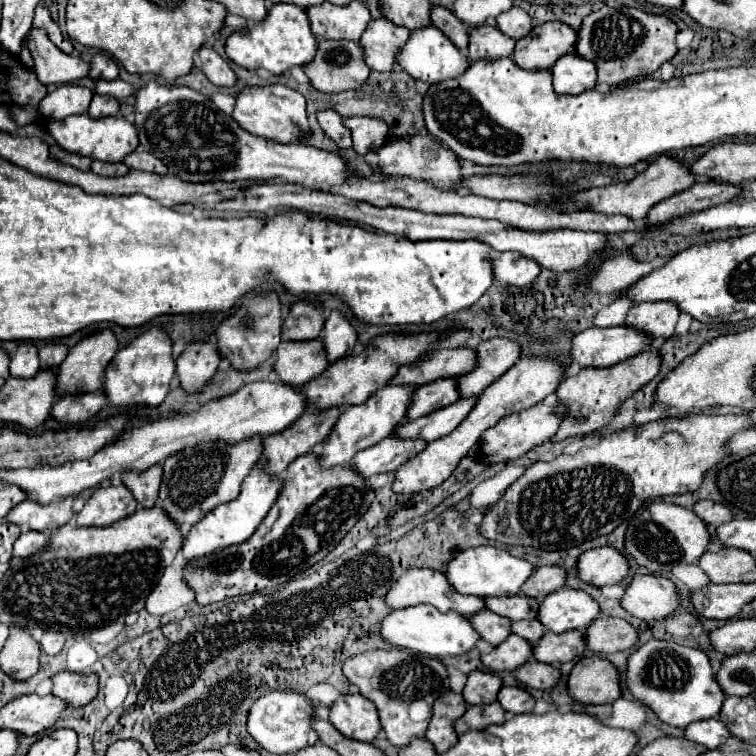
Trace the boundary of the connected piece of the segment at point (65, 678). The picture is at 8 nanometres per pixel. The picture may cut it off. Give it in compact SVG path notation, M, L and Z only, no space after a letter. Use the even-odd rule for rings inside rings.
M59 672L53 676L53 694L71 704L71 708L79 708L89 704L99 692L99 676L97 674L77 674L77 672Z

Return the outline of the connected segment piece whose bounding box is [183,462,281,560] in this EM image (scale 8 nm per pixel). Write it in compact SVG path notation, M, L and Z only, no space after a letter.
M265 462L255 464L255 468L247 476L247 480L243 482L243 488L241 488L241 494L237 496L237 500L213 508L195 528L191 528L185 548L183 548L185 560L211 554L213 550L219 550L219 548L225 548L231 544L241 544L251 536L251 532L257 530L257 526L261 524L261 520L267 516L269 508L277 500L279 488L281 488L281 482L271 480L271 476L263 470L263 466L265 466Z

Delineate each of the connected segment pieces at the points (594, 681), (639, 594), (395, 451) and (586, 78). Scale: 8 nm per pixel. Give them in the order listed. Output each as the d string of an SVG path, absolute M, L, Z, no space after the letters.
M601 656L583 658L571 670L569 694L579 704L611 704L621 698L619 672Z
M647 574L631 580L621 604L641 620L663 620L679 608L681 596L669 578Z
M391 434L385 440L381 440L381 444L357 452L357 456L349 460L349 468L359 472L359 476L363 478L371 478L373 474L383 472L395 472L411 456L421 452L423 446L425 446L423 440L403 440Z
M571 52L561 56L553 68L553 86L559 94L581 94L587 88L595 88L597 84L597 68L591 60L581 58L579 54Z

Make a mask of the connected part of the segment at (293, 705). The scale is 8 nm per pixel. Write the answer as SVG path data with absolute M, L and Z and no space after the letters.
M273 690L261 696L249 710L247 730L267 752L271 754L297 754L305 746L313 746L319 742L317 732L313 730L311 722L315 718L313 702L295 690Z

